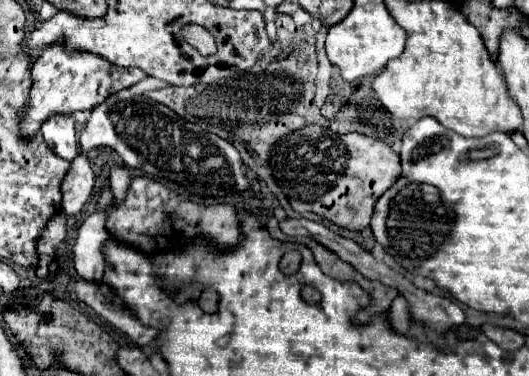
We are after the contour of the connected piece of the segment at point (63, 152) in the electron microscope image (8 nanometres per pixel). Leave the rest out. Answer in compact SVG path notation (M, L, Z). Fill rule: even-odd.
M51 116L43 126L41 126L43 140L47 146L61 156L63 160L73 160L77 158L77 132L73 126L73 118L67 116Z

